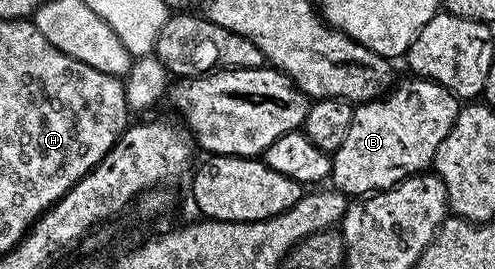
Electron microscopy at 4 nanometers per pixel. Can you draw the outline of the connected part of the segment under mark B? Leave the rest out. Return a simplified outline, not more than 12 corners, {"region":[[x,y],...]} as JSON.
{"region":[[410,76],[354,106],[329,181],[347,196],[433,167],[460,99]]}

